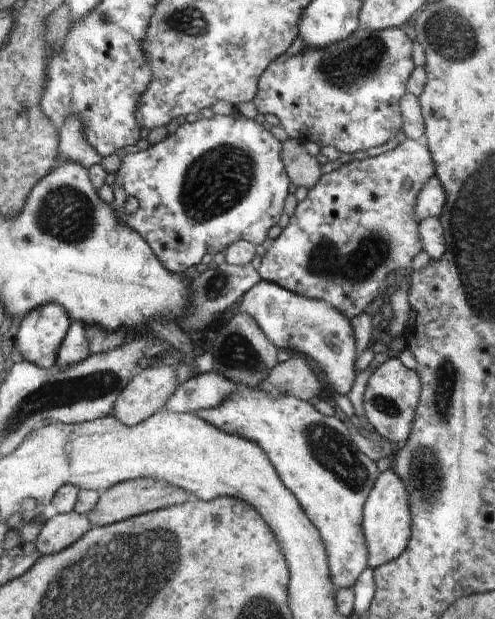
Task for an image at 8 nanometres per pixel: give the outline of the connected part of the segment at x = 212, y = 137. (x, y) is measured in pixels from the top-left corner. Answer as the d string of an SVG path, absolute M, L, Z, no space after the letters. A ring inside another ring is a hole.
M239 112L215 114L192 123L186 121L161 142L122 158L118 171L114 173L115 182L111 186L114 200L111 205L117 216L149 243L169 271L184 275L192 266L201 267L200 260L207 252L224 252L229 244L239 240L255 245L266 240L268 230L278 224L284 210L284 200L290 192L290 180L285 166L282 166L280 152L283 152L283 146L266 128L254 119L244 118ZM129 201L137 206L133 215L123 210Z

